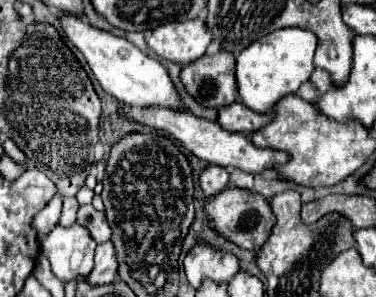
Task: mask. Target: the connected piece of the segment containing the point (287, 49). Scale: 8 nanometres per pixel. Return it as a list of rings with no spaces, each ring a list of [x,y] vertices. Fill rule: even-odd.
[[[299,27],[277,29],[257,39],[255,43],[251,43],[245,51],[237,55],[235,77],[237,77],[241,103],[245,103],[257,113],[269,113],[281,97],[295,93],[301,83],[309,81],[315,69],[313,55],[315,55],[317,43],[319,39],[313,31],[299,29]]]

